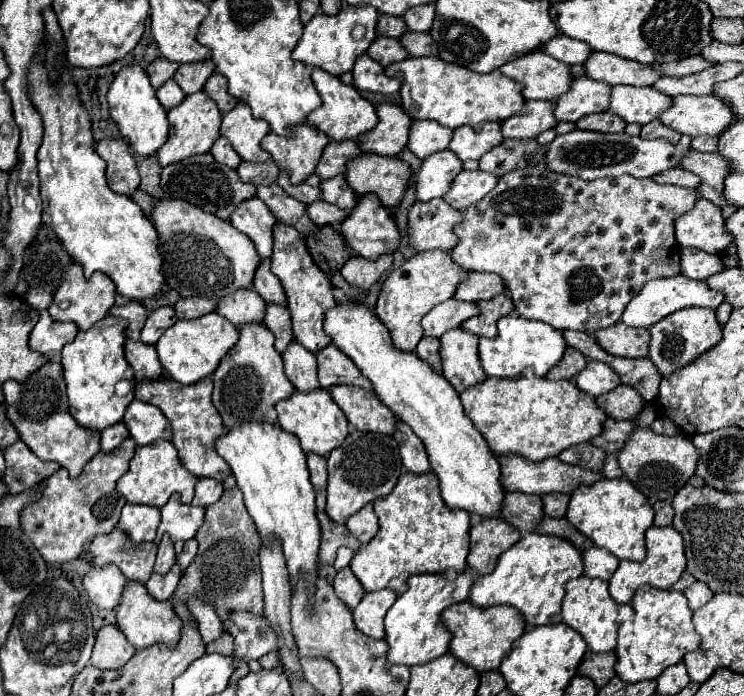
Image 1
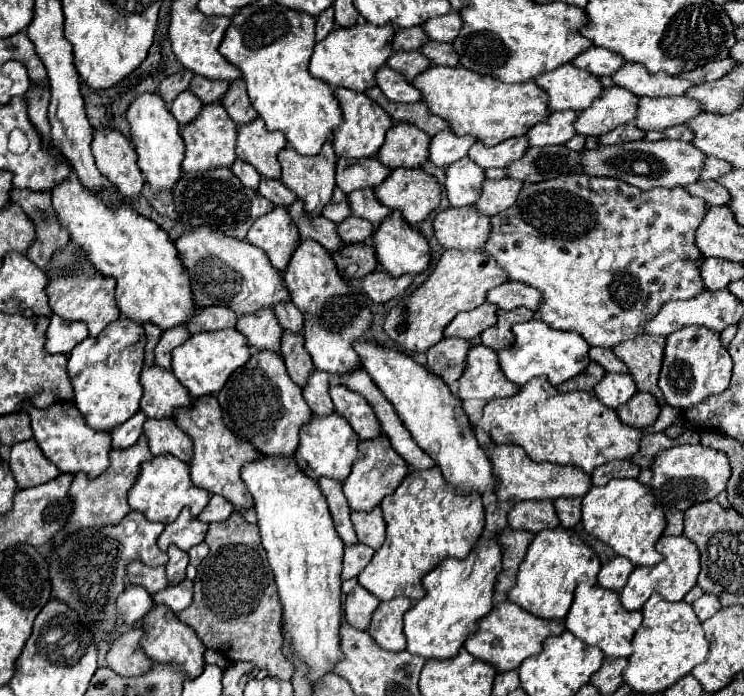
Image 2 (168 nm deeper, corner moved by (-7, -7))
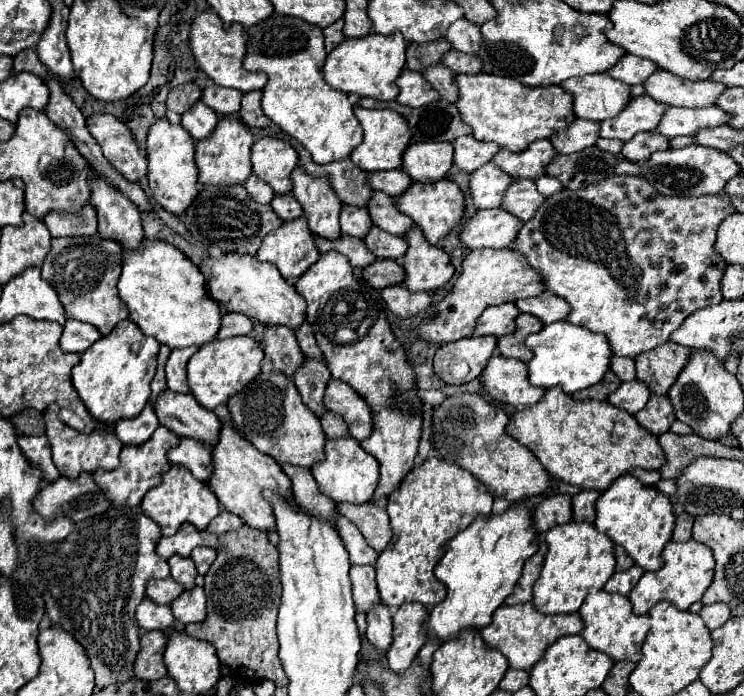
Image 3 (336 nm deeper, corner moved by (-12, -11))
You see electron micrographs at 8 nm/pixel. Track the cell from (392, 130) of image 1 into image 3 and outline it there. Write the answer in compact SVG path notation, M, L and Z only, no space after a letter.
M436 141L410 143L402 159L402 171L414 181L438 181L452 167L452 145Z

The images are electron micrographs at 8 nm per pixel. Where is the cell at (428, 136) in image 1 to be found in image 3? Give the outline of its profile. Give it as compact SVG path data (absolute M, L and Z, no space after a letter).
M472 135L458 137L454 143L454 165L466 173L476 171L476 167L482 167L492 159L496 149L500 149L496 143L478 141Z

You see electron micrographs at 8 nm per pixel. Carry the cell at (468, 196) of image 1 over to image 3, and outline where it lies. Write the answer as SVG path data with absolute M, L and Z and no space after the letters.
M518 179L518 181L512 181L512 185L506 189L502 199L502 209L518 217L520 221L528 221L542 201L544 201L544 195L536 191L536 185L532 179Z

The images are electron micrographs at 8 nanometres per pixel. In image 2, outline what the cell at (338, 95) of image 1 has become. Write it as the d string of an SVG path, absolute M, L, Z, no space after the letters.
M337 87L335 97L341 103L341 111L343 111L343 119L345 119L343 127L339 127L331 139L337 157L345 157L345 159L377 157L377 153L385 141L385 133L393 127L393 119L377 103L373 103L365 93L355 93L351 89Z

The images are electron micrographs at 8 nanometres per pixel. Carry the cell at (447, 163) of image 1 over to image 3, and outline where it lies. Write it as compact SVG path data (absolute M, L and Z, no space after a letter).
M486 163L474 173L470 173L470 195L478 209L500 207L506 187L512 183L512 177L494 163Z

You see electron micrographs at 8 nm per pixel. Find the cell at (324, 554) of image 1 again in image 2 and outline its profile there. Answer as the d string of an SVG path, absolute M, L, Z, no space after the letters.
M357 543L353 547L347 547L345 549L345 559L343 559L343 573L341 577L343 579L357 579L357 575L367 567L367 563L371 561L373 557L373 549L363 545L363 543Z

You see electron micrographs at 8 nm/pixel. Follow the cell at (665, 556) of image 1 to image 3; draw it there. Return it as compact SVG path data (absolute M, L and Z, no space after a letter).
M670 541L662 551L664 567L658 571L645 572L636 587L630 591L630 601L636 615L646 615L658 601L670 601L678 609L688 609L694 601L700 601L714 577L714 557L706 545L696 541L676 543Z

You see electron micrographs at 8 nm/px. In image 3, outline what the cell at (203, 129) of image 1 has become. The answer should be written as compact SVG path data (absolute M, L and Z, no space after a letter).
M222 115L210 137L196 141L196 165L198 181L204 185L224 185L224 183L244 183L252 173L250 147L254 135L236 115Z

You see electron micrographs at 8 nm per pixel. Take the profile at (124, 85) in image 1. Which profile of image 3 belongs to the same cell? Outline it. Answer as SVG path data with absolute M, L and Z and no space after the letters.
M158 119L148 131L146 139L148 153L148 181L152 197L170 213L184 213L186 207L196 197L196 179L198 169L194 163L194 139L190 139L188 131L182 125L172 125L168 119Z

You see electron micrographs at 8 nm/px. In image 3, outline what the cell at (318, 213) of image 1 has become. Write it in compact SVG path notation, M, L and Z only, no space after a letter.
M372 227L364 237L362 237L366 249L374 253L378 259L400 259L406 251L406 243L402 237L390 235L378 227Z

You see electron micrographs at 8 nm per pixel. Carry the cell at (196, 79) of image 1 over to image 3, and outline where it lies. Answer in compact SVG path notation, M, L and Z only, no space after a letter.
M208 83L202 89L202 101L212 107L218 115L226 115L226 113L236 113L240 109L240 99L242 93L236 89L226 89L220 87L216 83Z

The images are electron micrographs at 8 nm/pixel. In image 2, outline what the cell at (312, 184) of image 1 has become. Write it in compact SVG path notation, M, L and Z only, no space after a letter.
M335 187L331 203L323 209L323 217L331 219L333 223L343 223L343 219L347 219L349 215L351 215L351 209L349 209L347 195L339 187Z

